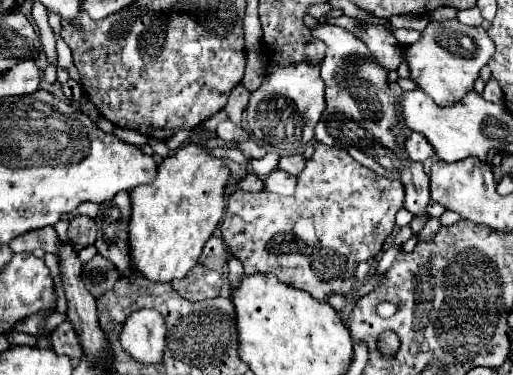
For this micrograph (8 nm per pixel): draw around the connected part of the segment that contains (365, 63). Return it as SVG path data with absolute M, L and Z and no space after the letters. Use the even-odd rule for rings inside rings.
M325 23L313 29L313 37L327 45L327 55L321 65L327 107L315 127L315 141L345 149L355 161L381 177L399 179L405 187L405 209L415 215L425 215L429 203L429 177L423 165L405 153L405 137L409 131L401 125L401 105L397 89L387 79L387 69L381 69L381 65L369 57L367 45L347 29ZM335 93L339 95L333 101L331 97Z

